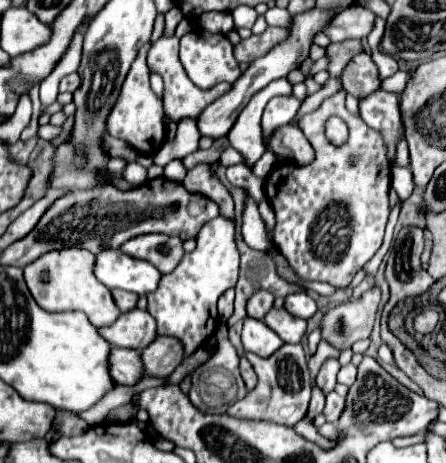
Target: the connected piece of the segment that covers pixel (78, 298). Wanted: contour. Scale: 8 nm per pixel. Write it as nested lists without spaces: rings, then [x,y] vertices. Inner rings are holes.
[[[63,248],[53,250],[37,258],[33,264],[25,266],[25,282],[29,286],[29,292],[33,294],[35,302],[49,312],[71,312],[79,310],[85,312],[91,324],[95,328],[109,326],[117,320],[117,314],[121,310],[115,306],[113,294],[109,288],[105,288],[95,276],[93,276],[93,264],[95,254],[81,250],[81,248]]]

